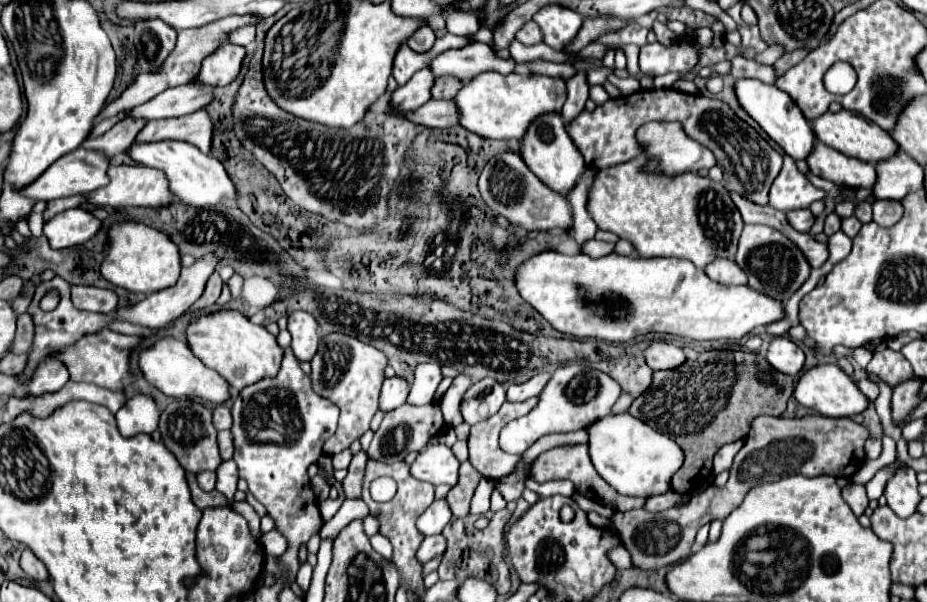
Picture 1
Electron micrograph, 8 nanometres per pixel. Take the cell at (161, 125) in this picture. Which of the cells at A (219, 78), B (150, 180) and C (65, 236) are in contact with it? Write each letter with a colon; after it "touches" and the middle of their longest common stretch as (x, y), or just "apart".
A: apart
B: apart
C: apart

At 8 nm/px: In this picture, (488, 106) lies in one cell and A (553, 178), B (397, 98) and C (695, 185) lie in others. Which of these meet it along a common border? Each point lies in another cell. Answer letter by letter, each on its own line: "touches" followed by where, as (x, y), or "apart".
A: touches (536, 119)
B: apart
C: apart

